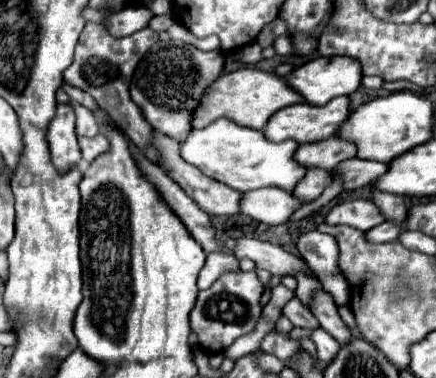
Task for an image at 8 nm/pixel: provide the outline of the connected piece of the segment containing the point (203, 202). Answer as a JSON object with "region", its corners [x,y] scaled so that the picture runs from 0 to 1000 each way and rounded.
{"region":[[[353,347],[353,389],[367,405],[362,415],[362,437],[450,532],[450,542],[472,558],[477,569],[541,569],[546,563],[546,537],[550,537],[550,511],[546,505],[528,505],[528,495],[500,484],[495,474],[477,474],[472,463],[463,463],[454,447],[445,447],[440,437],[431,437],[417,415],[413,415],[413,378],[376,352]]]}

